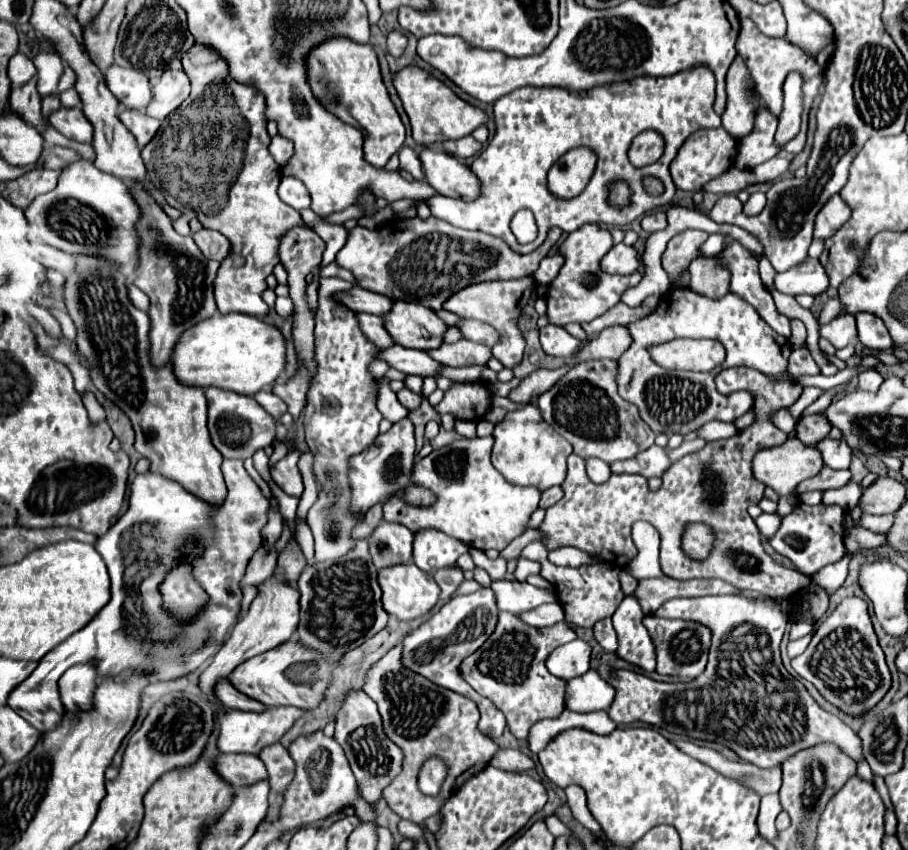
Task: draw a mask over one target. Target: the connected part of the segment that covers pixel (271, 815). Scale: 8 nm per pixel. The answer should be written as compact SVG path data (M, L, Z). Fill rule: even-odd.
M282 744L264 748L260 752L260 758L264 758L264 764L268 766L268 774L270 774L268 820L276 820L282 806L282 794L288 788L288 784L294 780L294 760Z

